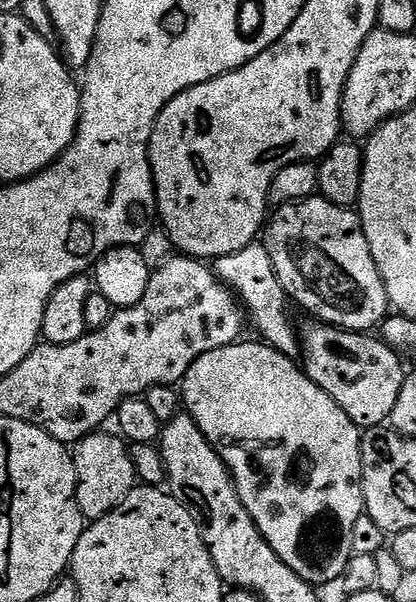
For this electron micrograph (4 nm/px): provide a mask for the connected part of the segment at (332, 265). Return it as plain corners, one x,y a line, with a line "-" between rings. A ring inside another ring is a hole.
322,197
285,203
276,211
279,212
270,216
265,227
265,246
288,300
295,305
300,303
311,314
308,316
332,327
360,333
374,332
388,318
389,304
385,281
377,269
377,261
373,261
373,253
358,214
350,207
339,207

